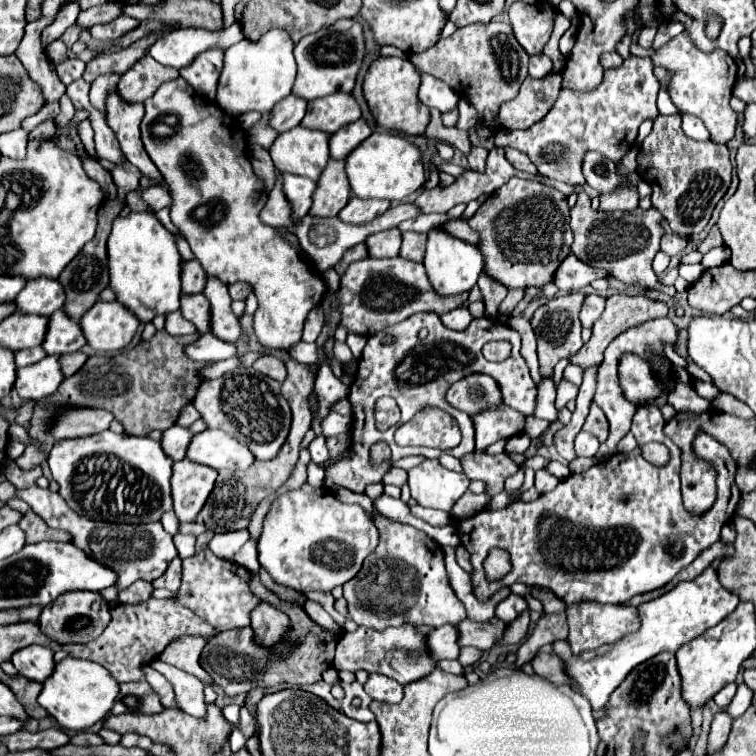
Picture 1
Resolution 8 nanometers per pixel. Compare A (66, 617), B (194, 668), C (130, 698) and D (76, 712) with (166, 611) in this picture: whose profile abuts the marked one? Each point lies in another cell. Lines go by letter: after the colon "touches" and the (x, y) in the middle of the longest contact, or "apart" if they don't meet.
A: touches (94, 638)
B: touches (180, 638)
C: touches (133, 681)
D: touches (98, 663)

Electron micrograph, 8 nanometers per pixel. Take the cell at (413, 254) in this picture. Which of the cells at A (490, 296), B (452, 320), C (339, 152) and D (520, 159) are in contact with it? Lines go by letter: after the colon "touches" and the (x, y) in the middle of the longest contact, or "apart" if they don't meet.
A: apart
B: apart
C: apart
D: apart

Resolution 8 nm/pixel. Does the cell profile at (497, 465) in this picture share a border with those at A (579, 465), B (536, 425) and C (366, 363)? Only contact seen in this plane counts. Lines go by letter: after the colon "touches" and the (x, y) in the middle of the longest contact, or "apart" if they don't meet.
A: apart
B: apart
C: touches (466, 454)

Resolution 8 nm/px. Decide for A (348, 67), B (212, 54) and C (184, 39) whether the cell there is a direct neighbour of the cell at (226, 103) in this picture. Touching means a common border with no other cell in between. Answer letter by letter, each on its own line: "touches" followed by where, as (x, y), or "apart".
A: touches (297, 68)
B: touches (219, 75)
C: touches (234, 43)

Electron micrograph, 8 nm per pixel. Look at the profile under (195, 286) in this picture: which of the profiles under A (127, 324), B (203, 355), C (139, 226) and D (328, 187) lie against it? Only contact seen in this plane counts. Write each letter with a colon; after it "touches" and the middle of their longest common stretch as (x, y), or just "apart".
A: apart
B: apart
C: touches (181, 277)
D: apart

